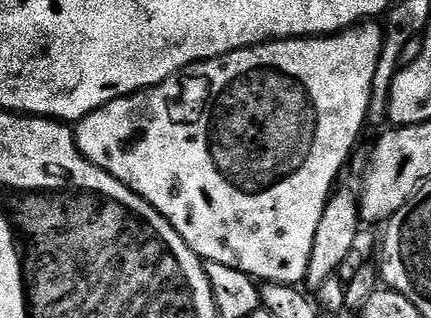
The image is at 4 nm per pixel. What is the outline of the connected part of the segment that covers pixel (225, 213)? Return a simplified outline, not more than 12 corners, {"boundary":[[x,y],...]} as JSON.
{"boundary":[[386,34],[198,61],[76,125],[203,262],[301,286]]}

